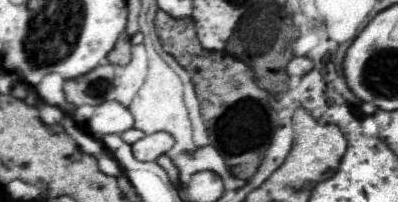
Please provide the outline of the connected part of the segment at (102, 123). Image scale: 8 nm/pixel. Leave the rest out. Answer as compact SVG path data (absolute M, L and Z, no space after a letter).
M102 102L96 106L96 114L88 122L88 130L92 136L104 136L104 134L122 134L134 126L136 120L132 118L130 110L122 106L120 102Z

